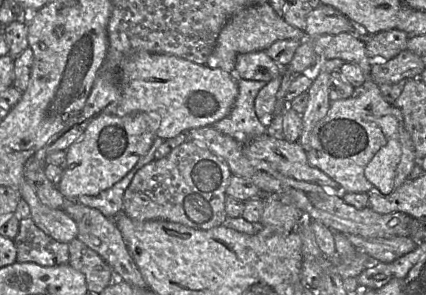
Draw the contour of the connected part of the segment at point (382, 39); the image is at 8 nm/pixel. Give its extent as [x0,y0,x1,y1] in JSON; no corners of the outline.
[364,29,409,61]

